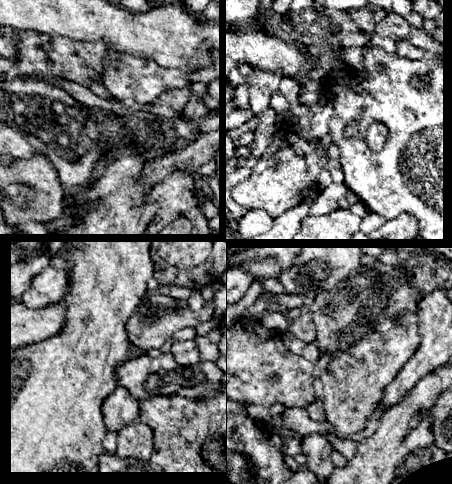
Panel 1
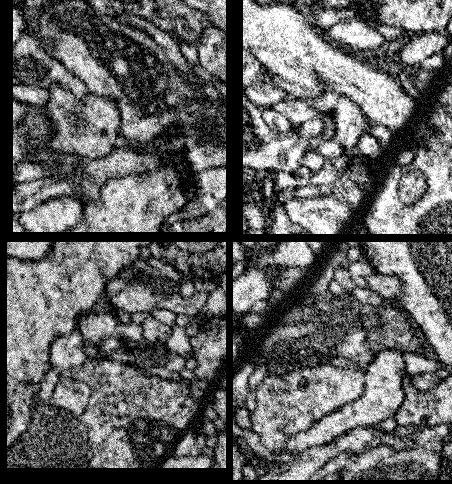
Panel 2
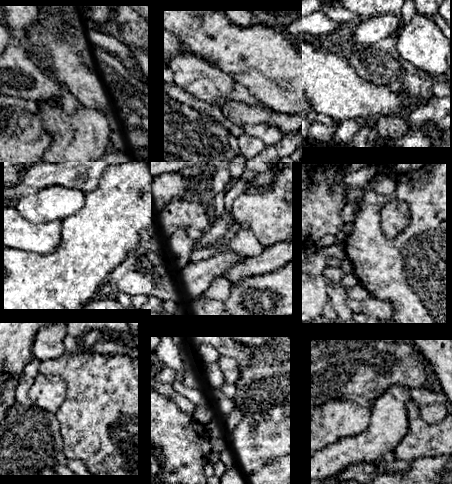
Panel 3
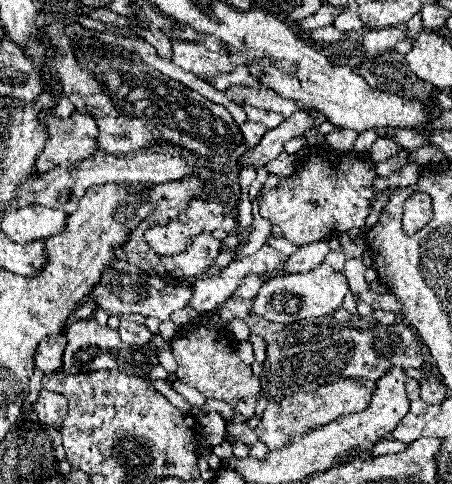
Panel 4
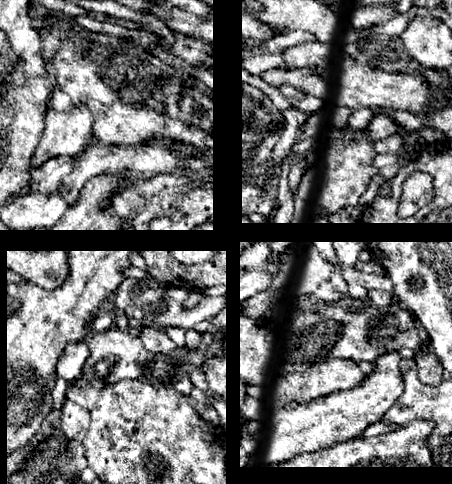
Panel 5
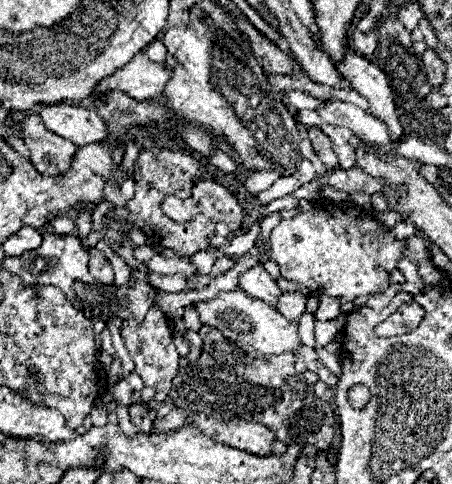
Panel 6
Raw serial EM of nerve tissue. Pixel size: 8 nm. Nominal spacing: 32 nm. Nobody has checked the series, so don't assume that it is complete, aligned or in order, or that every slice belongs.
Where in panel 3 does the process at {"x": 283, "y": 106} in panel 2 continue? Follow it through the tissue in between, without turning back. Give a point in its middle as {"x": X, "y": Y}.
{"x": 269, "y": 135}

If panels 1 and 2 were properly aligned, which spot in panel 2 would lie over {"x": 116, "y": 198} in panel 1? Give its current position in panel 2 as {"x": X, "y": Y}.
{"x": 166, "y": 165}

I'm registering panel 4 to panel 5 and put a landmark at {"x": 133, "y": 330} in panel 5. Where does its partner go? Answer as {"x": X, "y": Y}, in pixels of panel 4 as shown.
{"x": 112, "y": 320}

